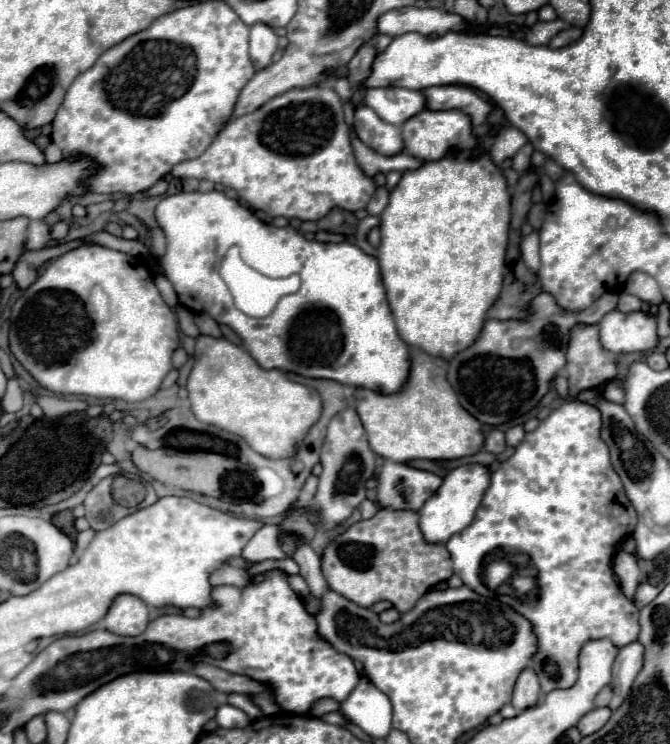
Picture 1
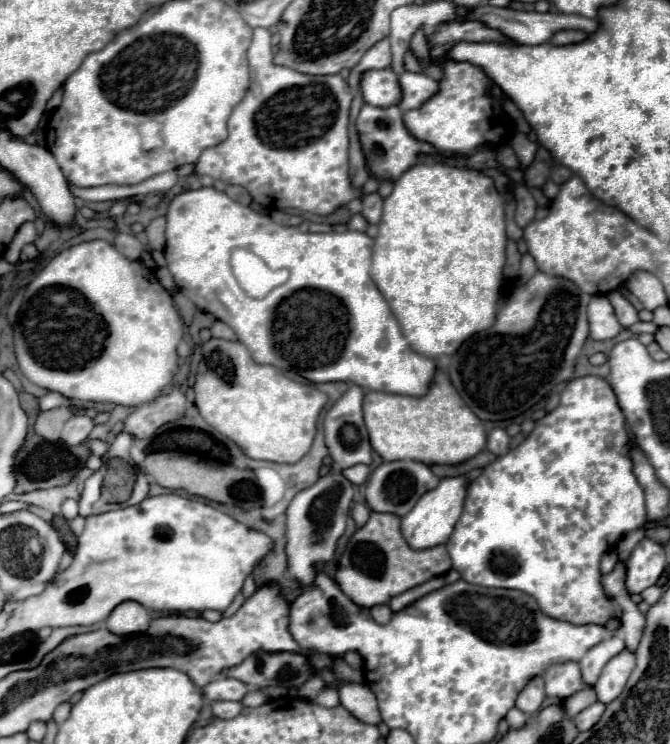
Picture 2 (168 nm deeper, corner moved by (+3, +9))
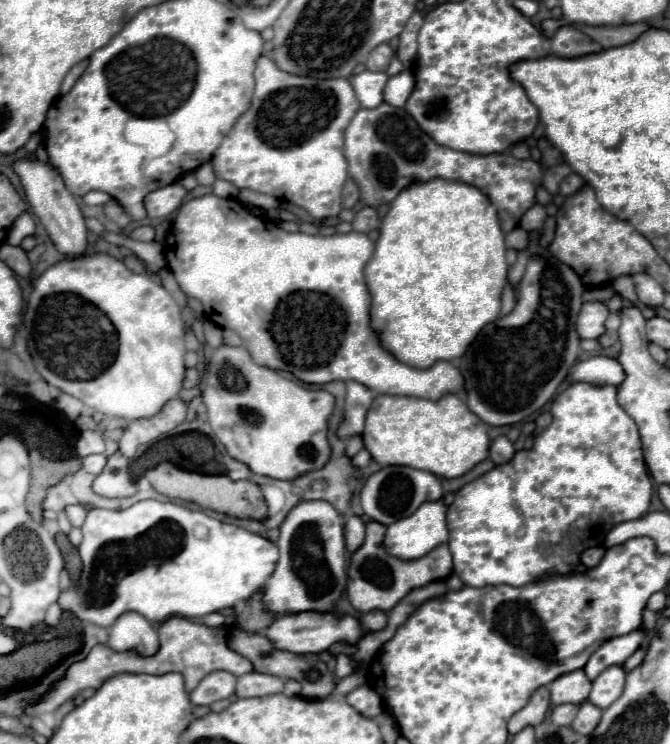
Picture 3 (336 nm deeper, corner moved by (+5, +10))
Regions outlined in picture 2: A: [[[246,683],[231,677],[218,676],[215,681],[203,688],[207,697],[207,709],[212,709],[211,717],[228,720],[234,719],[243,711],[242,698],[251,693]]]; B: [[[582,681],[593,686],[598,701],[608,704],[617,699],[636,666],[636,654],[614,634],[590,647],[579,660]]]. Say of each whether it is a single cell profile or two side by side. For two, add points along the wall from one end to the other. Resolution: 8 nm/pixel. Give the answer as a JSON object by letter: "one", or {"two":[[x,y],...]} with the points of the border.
{"A":{"two":[[208,701],[226,699],[238,700],[240,702]]},"B":{"two":[[625,648],[605,663],[593,686]]}}

